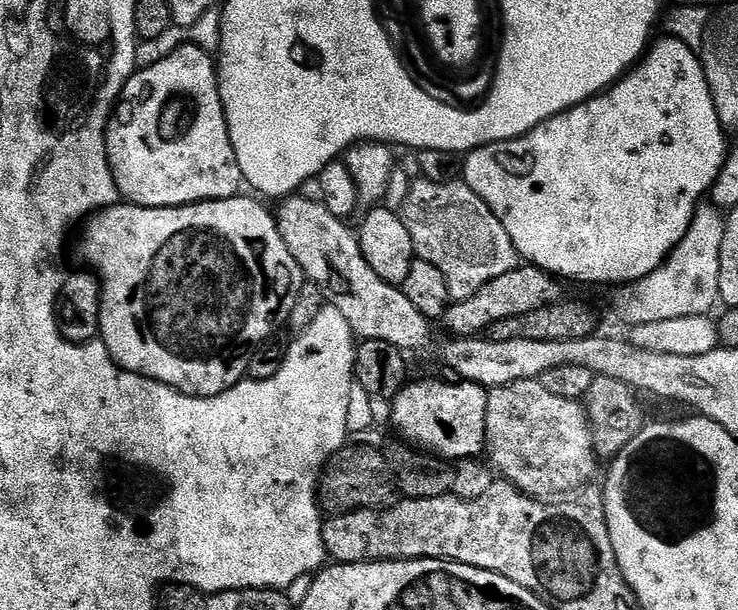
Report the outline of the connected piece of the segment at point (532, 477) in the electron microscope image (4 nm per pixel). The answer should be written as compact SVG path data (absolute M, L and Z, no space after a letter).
M540 380L514 384L507 390L496 390L488 398L488 417L484 435L486 456L492 459L491 467L518 491L535 500L547 501L547 496L564 496L576 492L592 480L598 457L592 445L592 425L588 422L585 405L567 396L550 394Z

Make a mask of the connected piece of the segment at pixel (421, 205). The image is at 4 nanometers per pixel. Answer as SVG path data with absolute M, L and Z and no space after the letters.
M427 178L419 179L413 182L404 200L402 219L406 230L410 230L413 253L444 275L453 301L477 296L487 284L516 269L518 253L510 234L506 234L506 226L468 184L436 184Z

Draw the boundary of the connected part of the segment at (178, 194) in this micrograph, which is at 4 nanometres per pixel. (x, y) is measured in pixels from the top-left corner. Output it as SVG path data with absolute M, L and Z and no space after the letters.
M185 42L180 52L168 56L157 68L149 72L137 71L134 76L135 83L140 83L140 88L129 86L124 89L122 96L124 101L117 103L114 115L108 121L108 165L112 168L112 177L116 183L116 191L129 204L137 204L143 208L182 208L189 204L201 204L207 200L231 200L239 197L240 188L244 184L244 175L238 166L238 158L234 154L232 139L228 133L228 123L224 117L224 104L220 100L220 81L218 68L213 57L203 52L191 42Z

